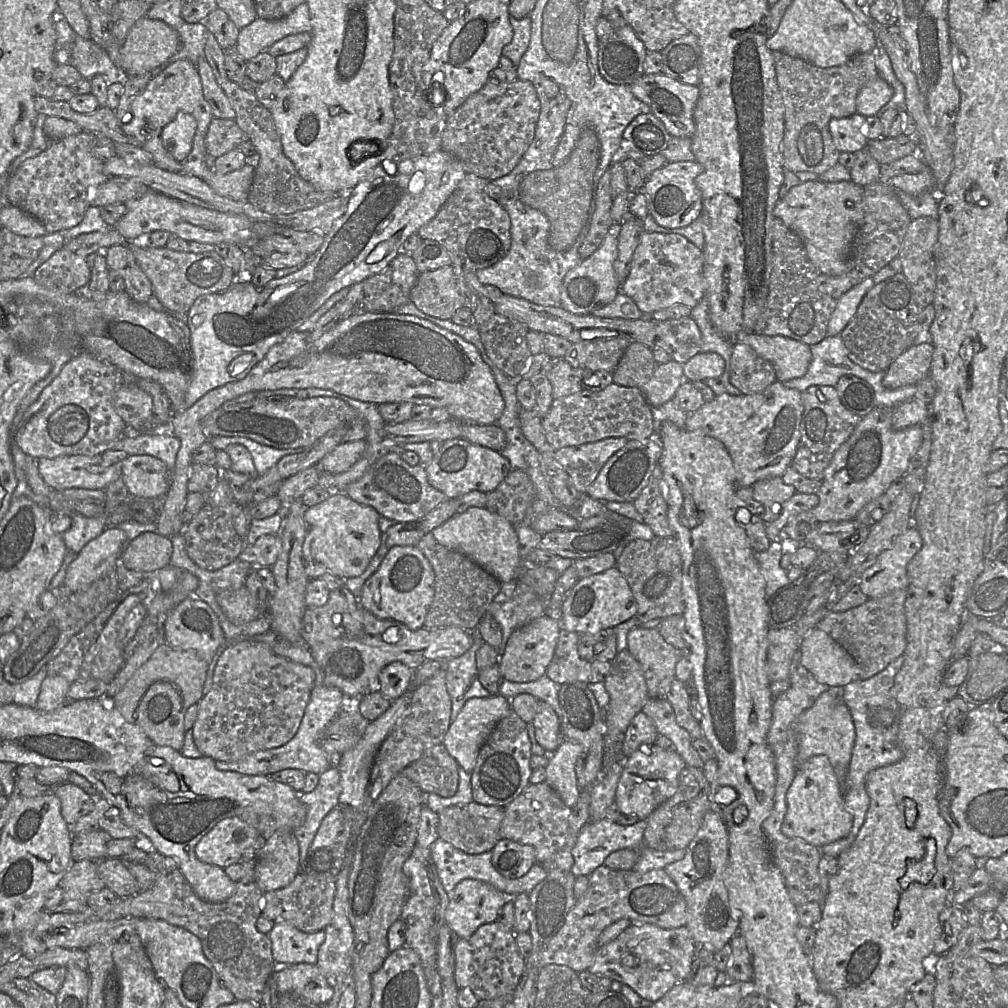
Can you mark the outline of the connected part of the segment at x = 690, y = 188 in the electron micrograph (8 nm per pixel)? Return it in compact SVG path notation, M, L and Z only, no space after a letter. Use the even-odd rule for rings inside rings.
M696 161L667 163L655 170L646 180L642 192L646 195L649 214L664 228L683 228L701 216L702 196L695 184L695 178L703 167Z

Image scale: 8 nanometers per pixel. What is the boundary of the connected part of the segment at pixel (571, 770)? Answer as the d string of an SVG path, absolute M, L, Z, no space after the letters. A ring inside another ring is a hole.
M564 739L556 751L549 754L549 762L545 768L545 782L570 808L577 803L582 792L575 772L576 762L582 751L580 744Z

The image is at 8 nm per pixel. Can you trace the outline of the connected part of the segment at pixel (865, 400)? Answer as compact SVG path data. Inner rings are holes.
M843 375L836 384L836 390L842 404L862 418L875 408L873 389L861 378Z

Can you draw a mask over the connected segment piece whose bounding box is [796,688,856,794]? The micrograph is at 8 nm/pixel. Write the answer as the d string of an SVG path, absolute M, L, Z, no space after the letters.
M830 688L820 694L813 705L798 717L796 733L798 735L799 747L796 760L797 765L799 765L812 756L827 756L834 769L836 778L842 786L843 794L844 781L848 774L856 733L850 711L842 700L841 689Z

